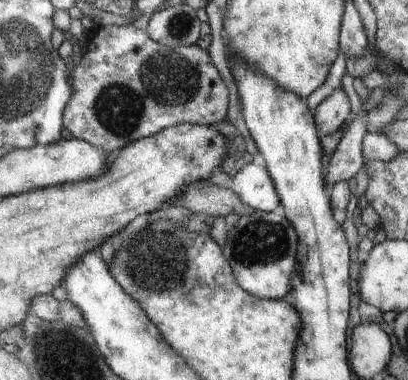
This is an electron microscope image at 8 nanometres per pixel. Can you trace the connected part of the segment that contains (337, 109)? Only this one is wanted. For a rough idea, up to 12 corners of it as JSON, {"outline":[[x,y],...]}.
{"outline":[[333,89],[316,107],[322,135],[334,133],[350,112],[348,97]]}

